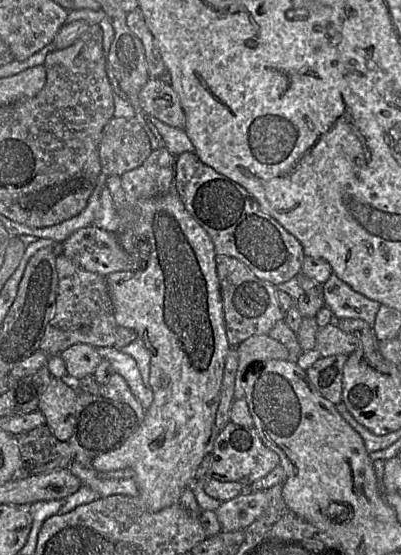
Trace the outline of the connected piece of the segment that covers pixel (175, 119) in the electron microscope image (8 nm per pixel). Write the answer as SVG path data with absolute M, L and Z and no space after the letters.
M149 78L139 92L138 100L147 115L170 127L185 129L185 114L170 83L158 78Z

